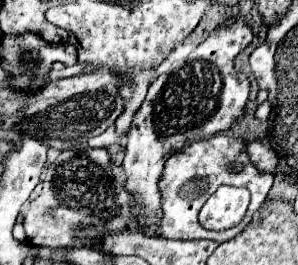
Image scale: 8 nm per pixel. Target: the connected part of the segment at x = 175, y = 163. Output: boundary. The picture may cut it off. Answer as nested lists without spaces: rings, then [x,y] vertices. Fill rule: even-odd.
[[[213,136],[209,140],[197,140],[189,146],[185,146],[181,152],[175,152],[163,168],[161,174],[161,186],[159,192],[163,196],[161,200],[161,222],[157,228],[157,236],[167,238],[167,240],[199,240],[199,238],[209,238],[215,242],[225,242],[231,240],[233,236],[237,236],[249,222],[253,212],[257,212],[257,208],[261,206],[261,202],[265,202],[267,192],[273,184],[273,172],[257,172],[257,166],[249,160],[249,154],[245,152],[245,140],[241,138],[233,138],[233,136]],[[229,162],[243,162],[245,168],[239,174],[229,172]],[[223,184],[229,186],[247,186],[251,192],[251,204],[247,208],[247,214],[243,216],[243,220],[237,224],[237,228],[229,228],[229,230],[205,230],[199,220],[197,214],[201,210],[201,206],[207,202],[207,198]]]

